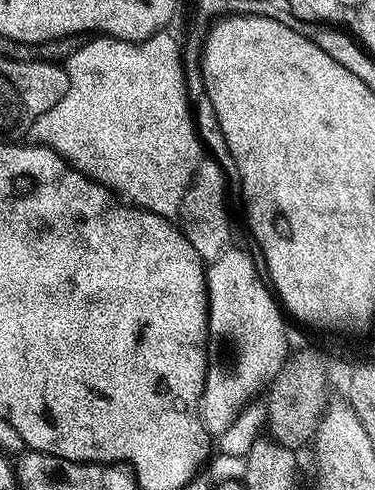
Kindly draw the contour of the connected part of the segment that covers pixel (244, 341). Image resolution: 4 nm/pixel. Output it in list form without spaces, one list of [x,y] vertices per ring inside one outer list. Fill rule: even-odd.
[[[232,246],[217,260],[211,261],[208,330],[213,337],[225,336],[236,351],[232,373],[222,377],[213,388],[211,385],[200,401],[200,421],[213,437],[219,438],[245,404],[259,393],[257,391],[261,387],[262,390],[282,370],[284,361],[290,355],[288,328],[284,320],[286,316],[277,297],[262,279],[261,269],[260,272],[256,269],[250,253]]]

